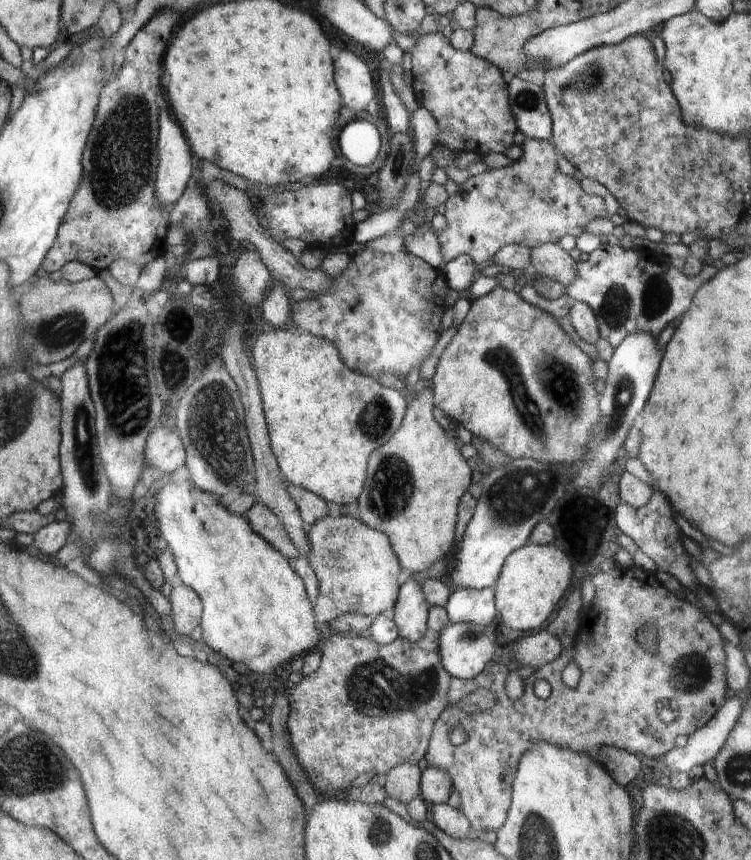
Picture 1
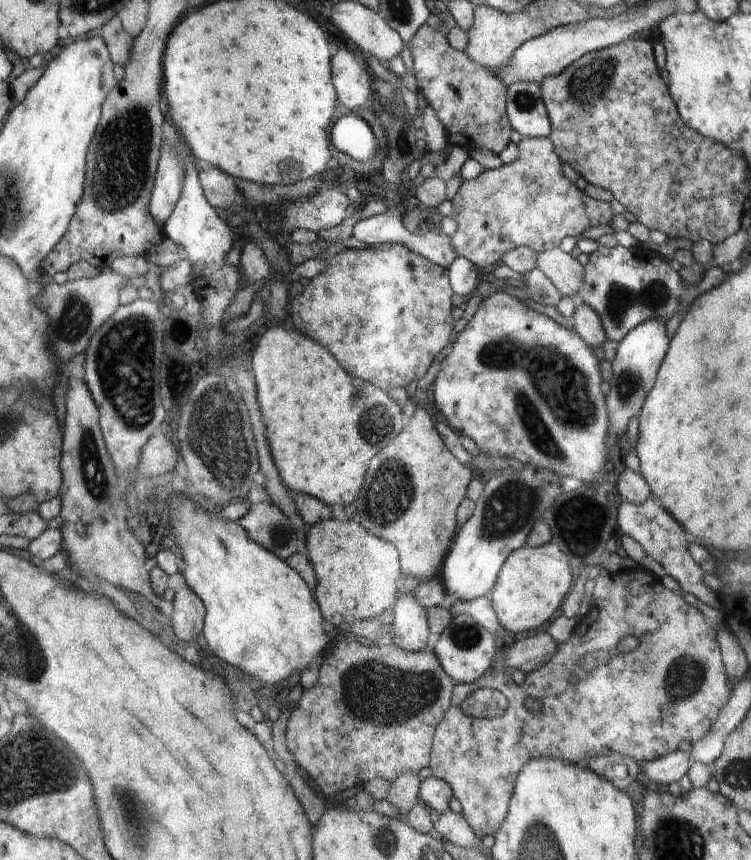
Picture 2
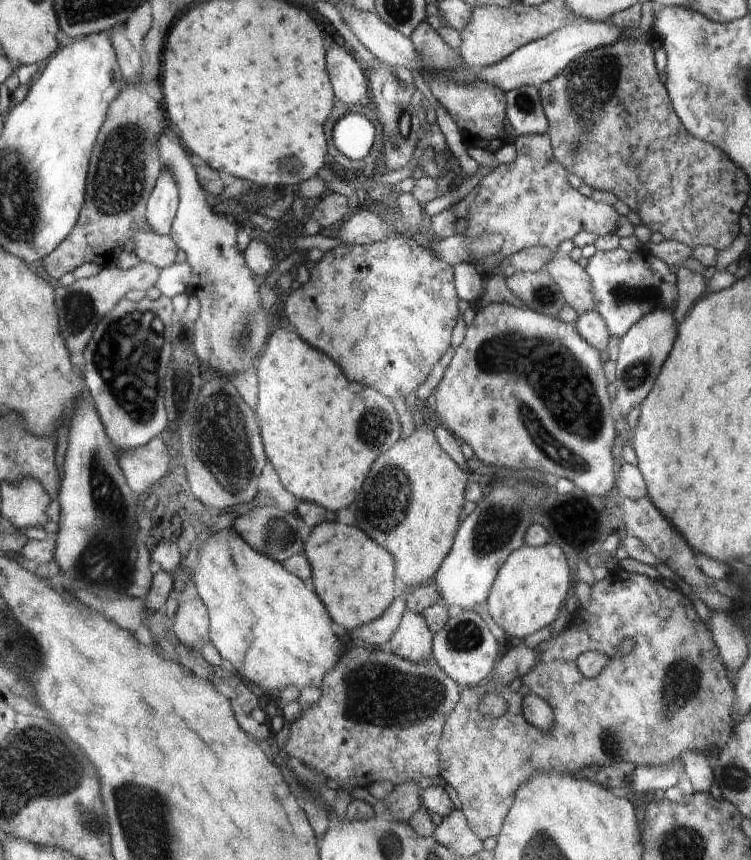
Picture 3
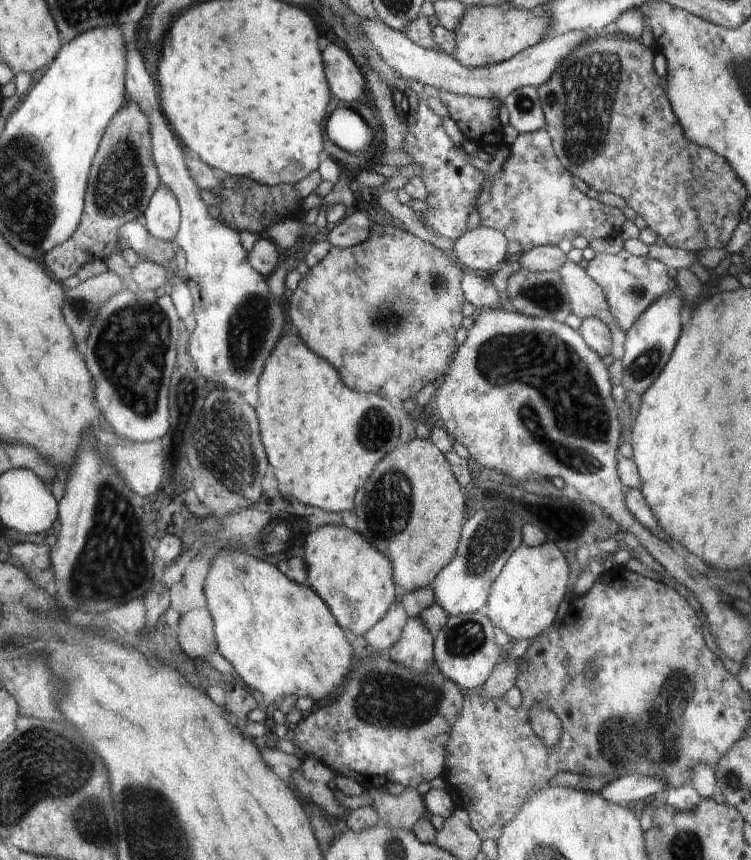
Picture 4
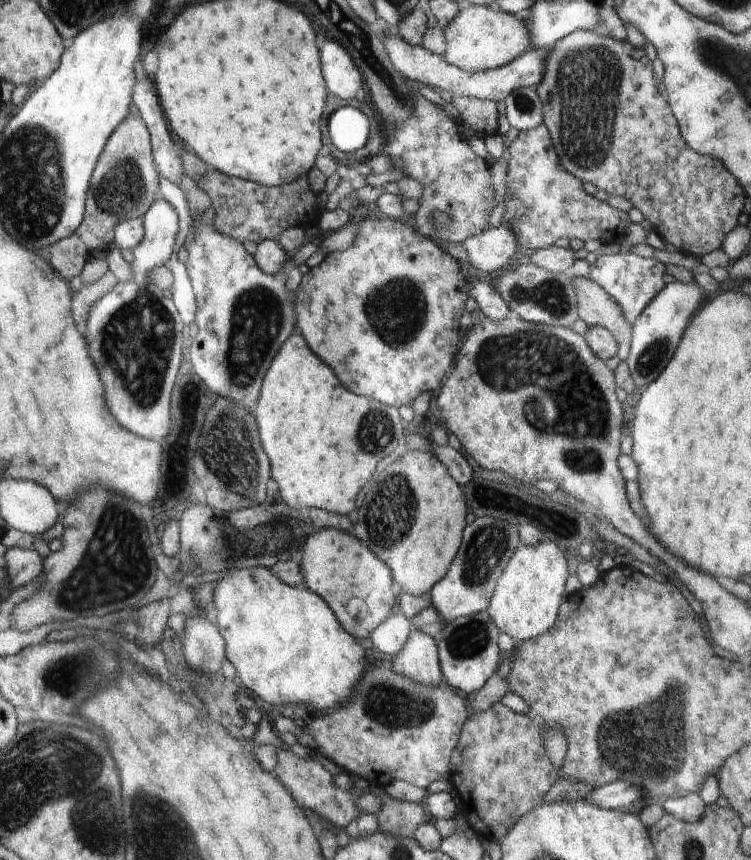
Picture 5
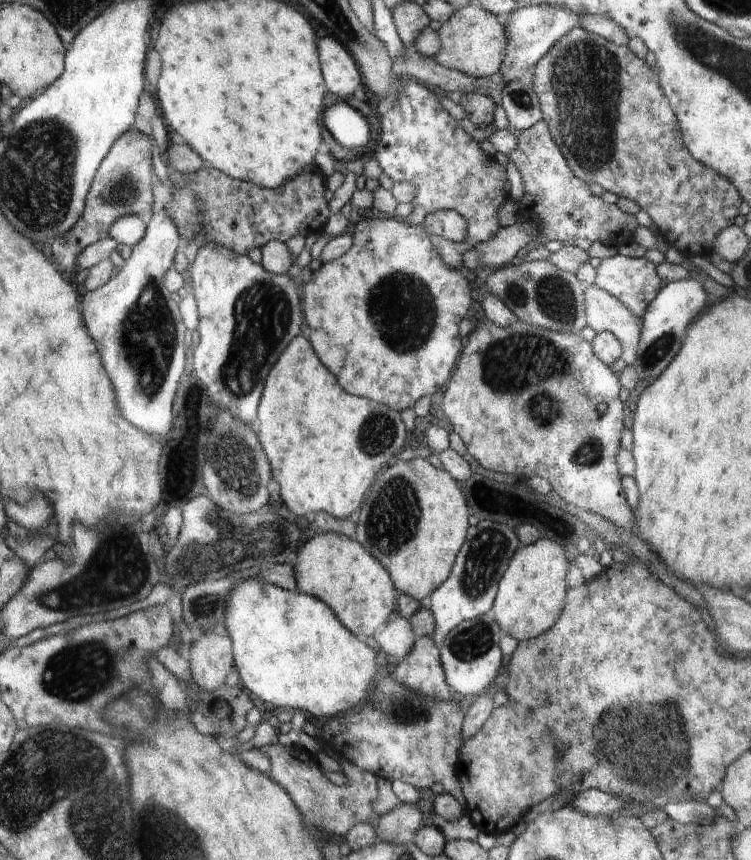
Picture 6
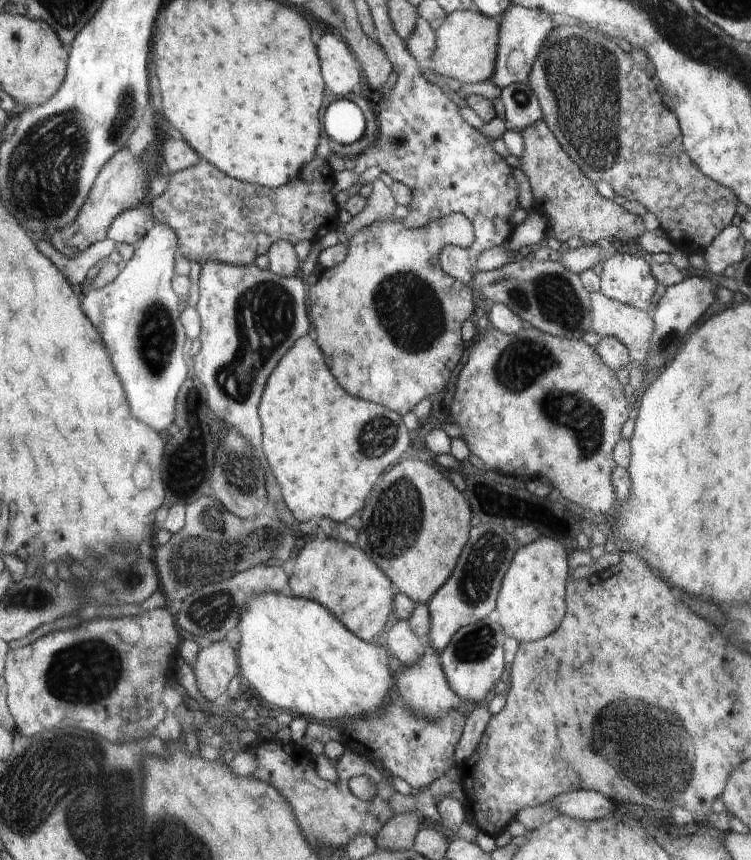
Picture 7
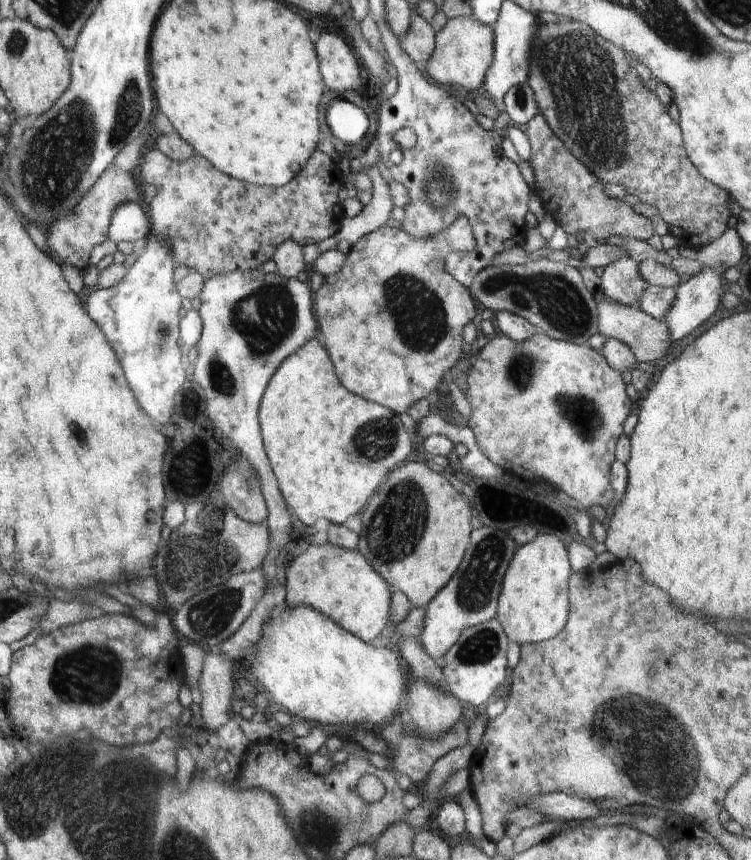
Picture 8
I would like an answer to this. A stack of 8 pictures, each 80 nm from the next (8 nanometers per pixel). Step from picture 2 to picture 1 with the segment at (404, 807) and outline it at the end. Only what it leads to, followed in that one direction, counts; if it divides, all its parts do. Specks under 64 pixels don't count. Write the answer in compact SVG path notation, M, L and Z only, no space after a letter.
M408 761L395 767L386 775L386 794L406 805L420 796L422 767L423 765L413 765Z

